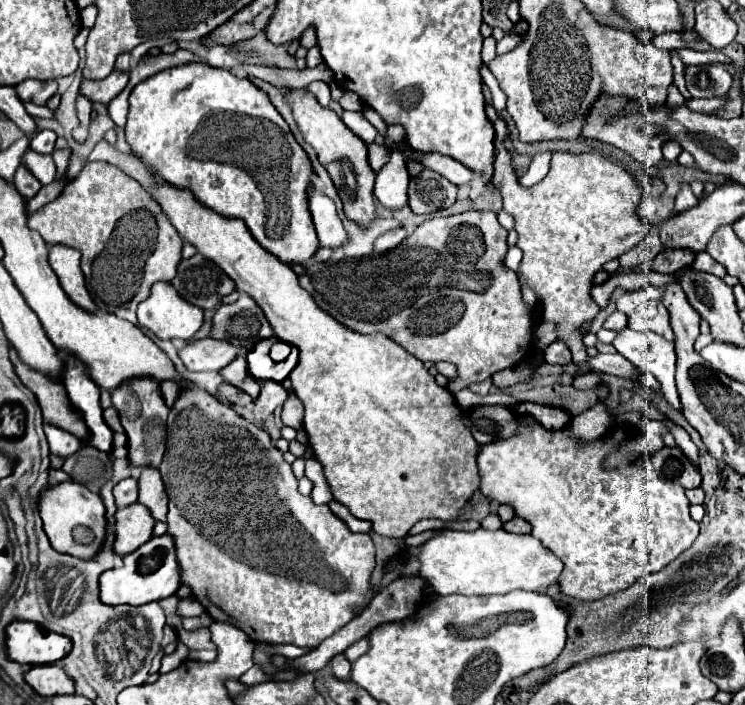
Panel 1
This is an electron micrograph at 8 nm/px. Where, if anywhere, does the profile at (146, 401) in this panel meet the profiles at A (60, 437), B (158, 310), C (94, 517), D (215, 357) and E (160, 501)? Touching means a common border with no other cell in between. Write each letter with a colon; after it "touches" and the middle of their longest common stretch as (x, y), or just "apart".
A: apart
B: apart
C: apart
D: apart
E: touches (151, 465)

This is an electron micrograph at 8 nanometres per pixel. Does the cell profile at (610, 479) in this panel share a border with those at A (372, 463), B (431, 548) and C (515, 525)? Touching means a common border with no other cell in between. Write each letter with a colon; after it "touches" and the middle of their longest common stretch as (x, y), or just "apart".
A: touches (478, 469)
B: touches (550, 552)
C: touches (526, 520)

